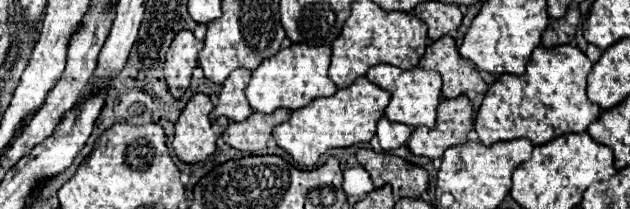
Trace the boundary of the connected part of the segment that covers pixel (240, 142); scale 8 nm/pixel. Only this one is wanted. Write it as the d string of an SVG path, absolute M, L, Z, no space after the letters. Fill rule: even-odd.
M284 108L268 116L264 116L264 112L254 112L252 116L248 116L248 120L230 122L222 138L232 148L238 148L246 154L258 154L266 146L272 128L280 122L286 122L288 116L290 112L284 112Z

